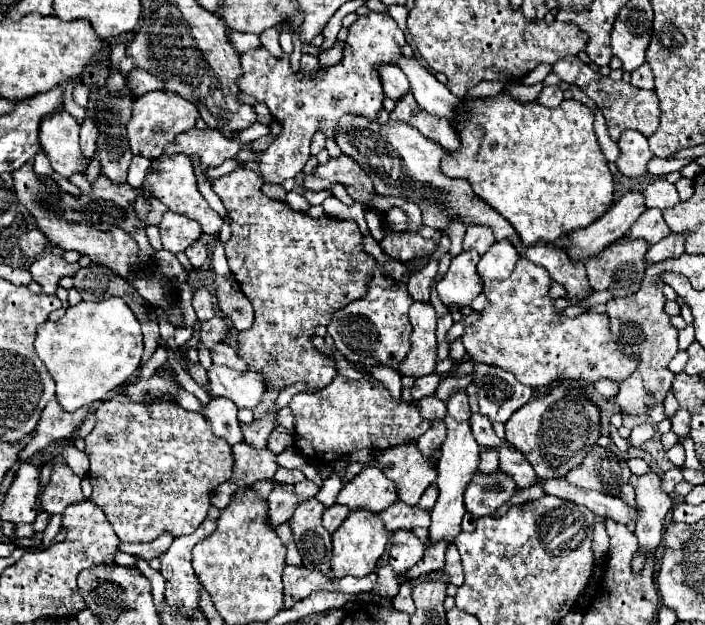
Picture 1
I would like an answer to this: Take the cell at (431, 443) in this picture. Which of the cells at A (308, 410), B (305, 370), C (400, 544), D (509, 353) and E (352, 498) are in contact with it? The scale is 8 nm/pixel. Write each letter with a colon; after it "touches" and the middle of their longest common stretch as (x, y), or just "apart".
A: touches (424, 433)
B: apart
C: apart
D: apart
E: apart

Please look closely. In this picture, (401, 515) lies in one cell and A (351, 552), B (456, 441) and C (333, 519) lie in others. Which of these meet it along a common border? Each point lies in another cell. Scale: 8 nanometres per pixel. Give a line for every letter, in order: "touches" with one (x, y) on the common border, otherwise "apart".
A: touches (382, 524)
B: touches (429, 519)
C: apart

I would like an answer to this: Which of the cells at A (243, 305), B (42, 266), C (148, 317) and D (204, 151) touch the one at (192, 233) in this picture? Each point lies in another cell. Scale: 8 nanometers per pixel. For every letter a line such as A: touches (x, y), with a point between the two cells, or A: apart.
A: apart
B: apart
C: apart
D: apart

